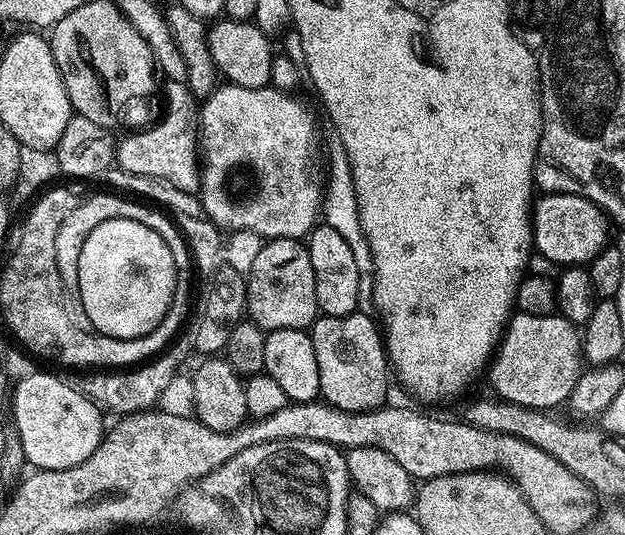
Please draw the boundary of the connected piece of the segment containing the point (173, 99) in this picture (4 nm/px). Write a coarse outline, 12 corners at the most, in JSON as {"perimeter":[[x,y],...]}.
{"perimeter":[[165,86],[165,116],[115,143],[116,166],[200,192],[199,103]]}

